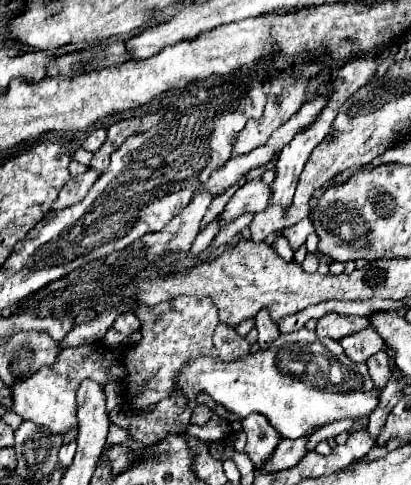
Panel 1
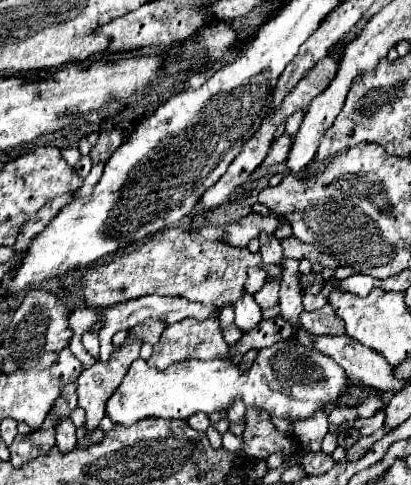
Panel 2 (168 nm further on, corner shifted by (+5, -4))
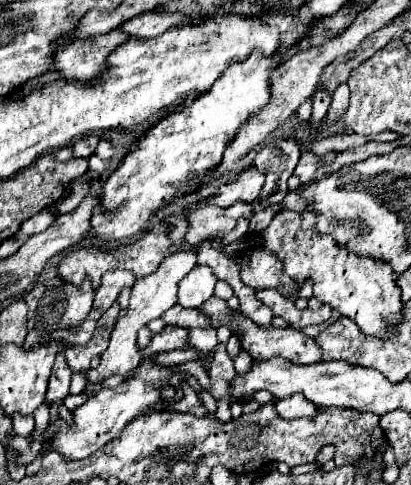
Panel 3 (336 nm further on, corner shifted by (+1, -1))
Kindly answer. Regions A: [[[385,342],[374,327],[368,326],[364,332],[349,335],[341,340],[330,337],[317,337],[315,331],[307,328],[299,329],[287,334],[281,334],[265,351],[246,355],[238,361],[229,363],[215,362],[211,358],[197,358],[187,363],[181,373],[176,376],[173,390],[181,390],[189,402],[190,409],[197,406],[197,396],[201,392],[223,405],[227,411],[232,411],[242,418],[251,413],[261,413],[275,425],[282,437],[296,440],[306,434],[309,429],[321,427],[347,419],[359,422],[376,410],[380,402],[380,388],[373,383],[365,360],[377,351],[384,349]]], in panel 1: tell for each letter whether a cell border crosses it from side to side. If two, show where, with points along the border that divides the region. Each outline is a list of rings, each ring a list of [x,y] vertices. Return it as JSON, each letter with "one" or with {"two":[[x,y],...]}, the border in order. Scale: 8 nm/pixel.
{"A":{"two":[[339,340],[343,350],[353,360],[364,362]]}}

